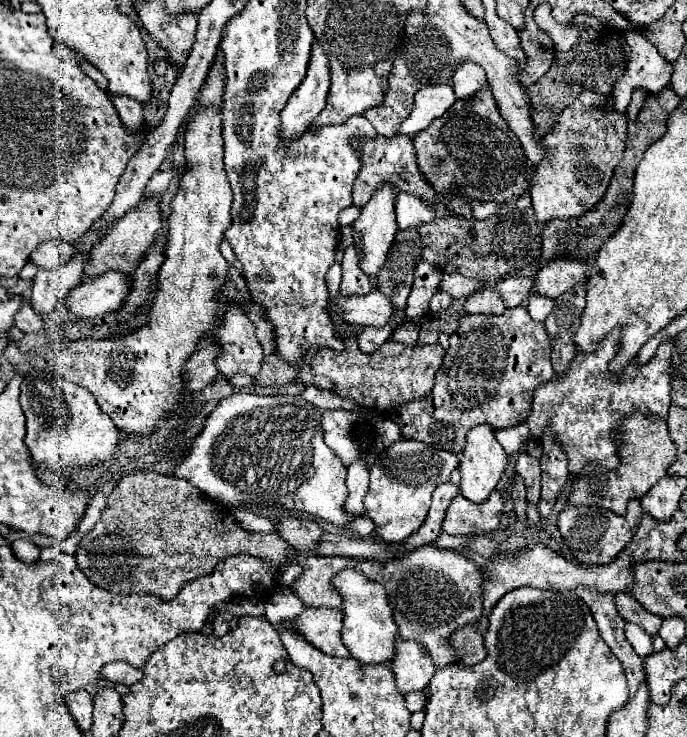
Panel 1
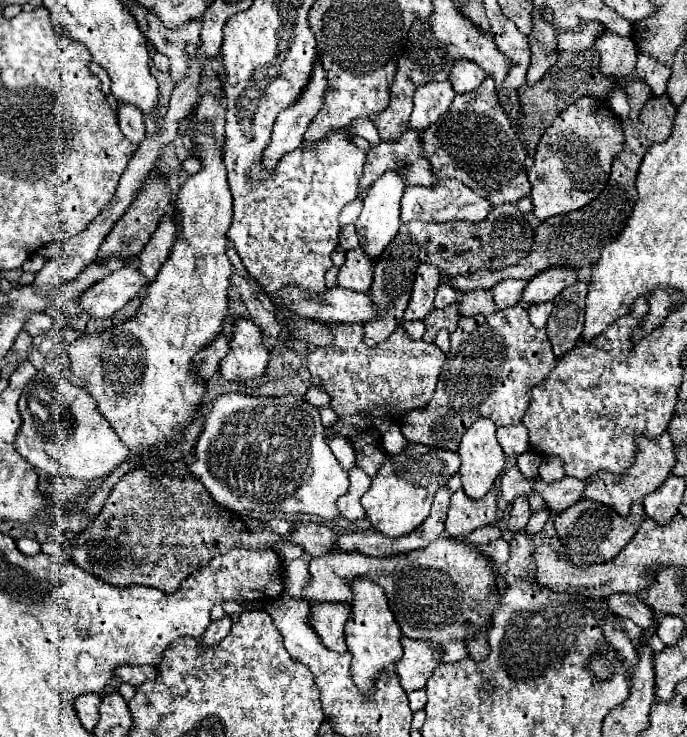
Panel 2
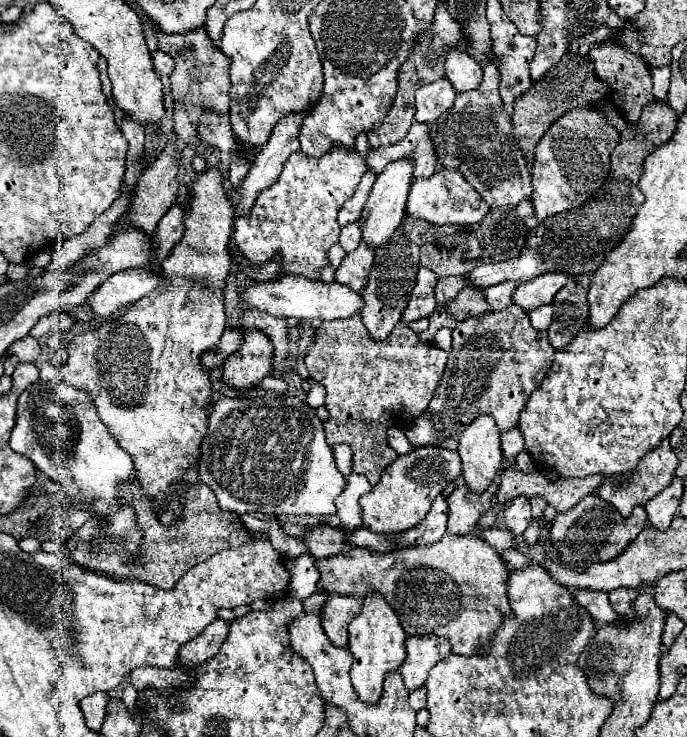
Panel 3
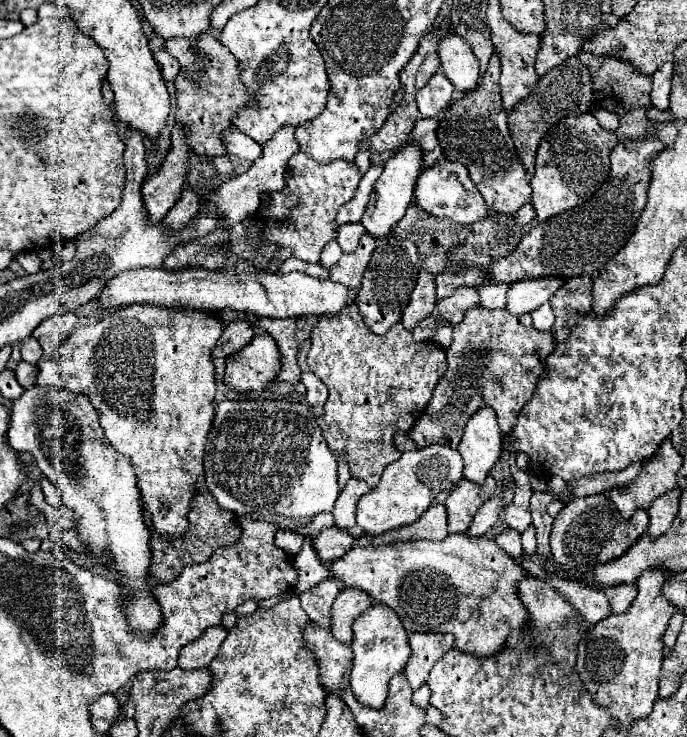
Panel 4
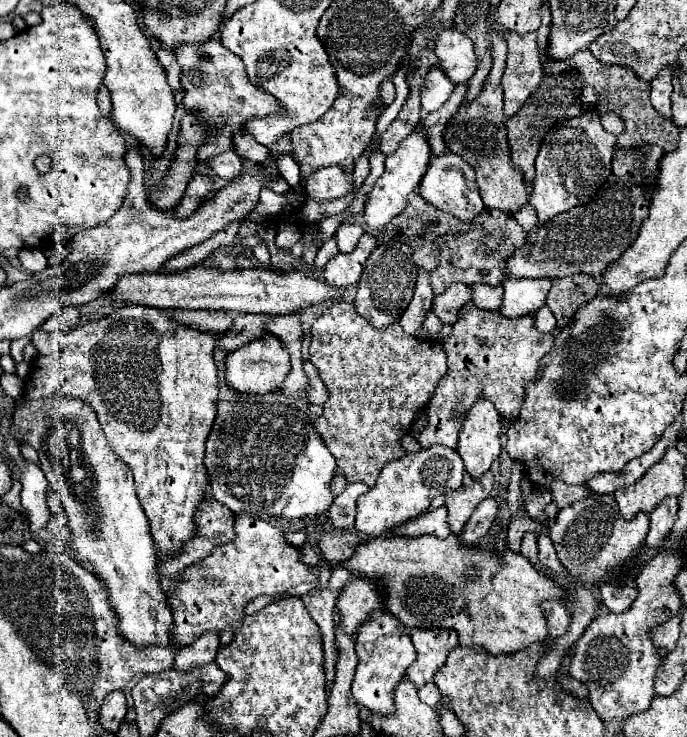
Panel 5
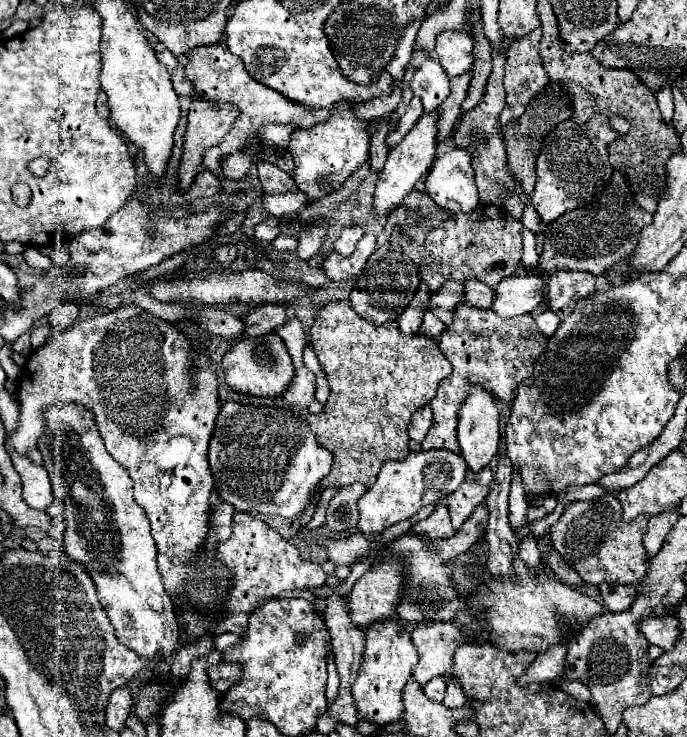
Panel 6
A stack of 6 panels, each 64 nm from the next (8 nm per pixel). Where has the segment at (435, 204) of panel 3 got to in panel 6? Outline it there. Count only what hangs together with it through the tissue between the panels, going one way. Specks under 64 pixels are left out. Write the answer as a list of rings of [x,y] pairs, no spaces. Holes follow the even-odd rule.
[[[458,148],[448,150],[446,154],[440,154],[434,158],[434,164],[424,180],[426,194],[444,210],[450,212],[472,212],[478,208],[480,198],[478,198],[478,188],[474,184],[474,170],[470,166],[470,154]]]

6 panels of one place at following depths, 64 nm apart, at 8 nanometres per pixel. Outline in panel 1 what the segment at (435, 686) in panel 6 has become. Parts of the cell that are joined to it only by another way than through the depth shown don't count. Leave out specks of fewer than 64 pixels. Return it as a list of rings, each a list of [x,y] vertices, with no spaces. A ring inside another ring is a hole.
[[[416,692],[416,694],[406,694],[406,706],[410,712],[416,712],[416,710],[422,710],[424,708],[424,694],[422,692]]]

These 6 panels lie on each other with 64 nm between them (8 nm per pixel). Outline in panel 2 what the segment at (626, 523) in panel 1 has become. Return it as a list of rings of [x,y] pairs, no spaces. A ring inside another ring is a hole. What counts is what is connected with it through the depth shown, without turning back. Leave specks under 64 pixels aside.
[[[580,500],[572,506],[568,506],[564,512],[554,516],[556,532],[564,548],[568,550],[568,560],[580,568],[590,564],[600,564],[612,560],[636,534],[640,522],[646,518],[646,512],[640,502],[636,502],[630,508],[630,516],[620,516],[612,508],[606,508],[604,504],[592,502],[592,500]]]

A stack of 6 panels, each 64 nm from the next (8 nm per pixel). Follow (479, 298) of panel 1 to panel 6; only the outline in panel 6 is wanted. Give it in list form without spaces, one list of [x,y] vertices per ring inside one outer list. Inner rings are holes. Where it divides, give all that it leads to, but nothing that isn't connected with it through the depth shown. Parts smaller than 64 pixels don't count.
[[[448,280],[448,284],[444,284],[440,288],[440,292],[434,292],[430,296],[430,310],[446,324],[452,324],[452,316],[454,316],[454,308],[458,304],[464,302],[464,284],[460,282],[452,282]]]

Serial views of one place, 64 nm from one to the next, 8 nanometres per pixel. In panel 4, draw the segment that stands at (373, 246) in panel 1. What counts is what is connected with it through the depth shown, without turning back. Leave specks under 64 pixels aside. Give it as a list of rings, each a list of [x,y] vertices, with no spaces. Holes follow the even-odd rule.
[[[416,144],[402,146],[400,152],[396,152],[396,156],[384,164],[384,172],[376,180],[368,206],[366,206],[366,212],[360,220],[372,238],[386,238],[390,234],[390,230],[394,228],[394,224],[398,220],[402,220],[408,206],[412,204],[412,190],[420,176],[420,166],[422,166],[422,150],[416,148]]]

